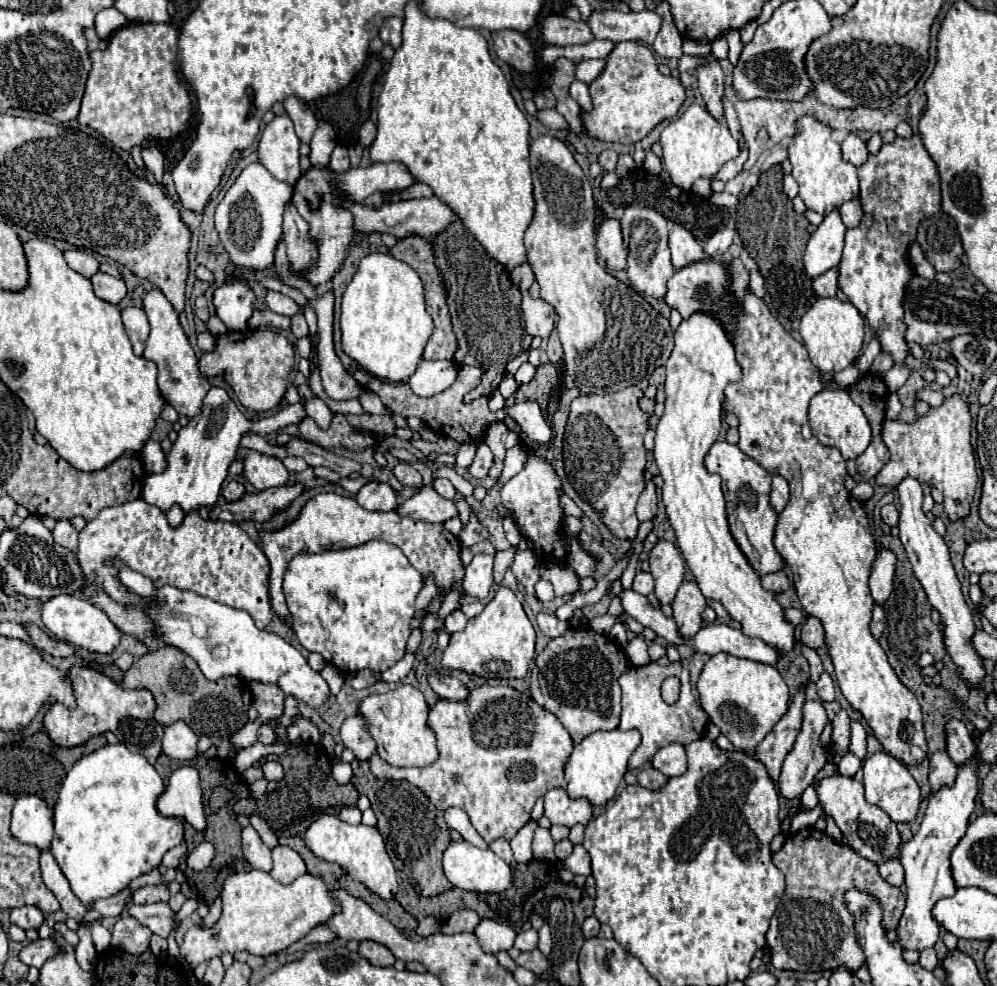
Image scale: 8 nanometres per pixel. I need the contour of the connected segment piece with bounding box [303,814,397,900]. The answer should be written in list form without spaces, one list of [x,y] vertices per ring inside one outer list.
[[[323,814],[307,828],[303,840],[315,856],[319,856],[327,862],[339,864],[341,868],[345,868],[351,874],[353,880],[365,884],[371,892],[379,894],[383,900],[389,900],[395,896],[395,892],[397,892],[395,866],[393,866],[391,858],[387,856],[385,842],[383,842],[381,834],[377,832],[377,828],[371,828],[365,824],[351,826],[343,820],[339,820],[339,816]]]

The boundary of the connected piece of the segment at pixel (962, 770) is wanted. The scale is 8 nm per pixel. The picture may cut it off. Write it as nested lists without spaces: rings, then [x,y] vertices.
[[[977,752],[975,756],[971,756],[959,766],[955,784],[943,786],[929,796],[919,832],[911,840],[903,842],[899,848],[899,860],[905,868],[907,906],[899,920],[897,936],[899,936],[899,944],[907,950],[931,948],[935,946],[939,938],[939,924],[935,924],[931,916],[931,908],[935,906],[937,900],[953,896],[957,890],[955,882],[951,880],[949,854],[957,846],[957,842],[963,838],[969,824],[969,816],[975,808],[975,798],[979,794],[979,782],[977,782],[979,766],[981,766],[981,754]]]

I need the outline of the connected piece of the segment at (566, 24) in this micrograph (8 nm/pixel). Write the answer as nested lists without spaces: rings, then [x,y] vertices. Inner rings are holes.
[[[549,16],[543,22],[543,40],[555,46],[587,44],[593,40],[593,32],[585,22],[575,22],[565,16]]]

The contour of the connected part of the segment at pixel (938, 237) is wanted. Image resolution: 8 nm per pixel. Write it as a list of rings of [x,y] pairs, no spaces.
[[[945,212],[925,218],[917,230],[917,242],[923,248],[923,254],[937,272],[951,272],[957,268],[963,254],[961,238],[955,226],[955,220]]]

